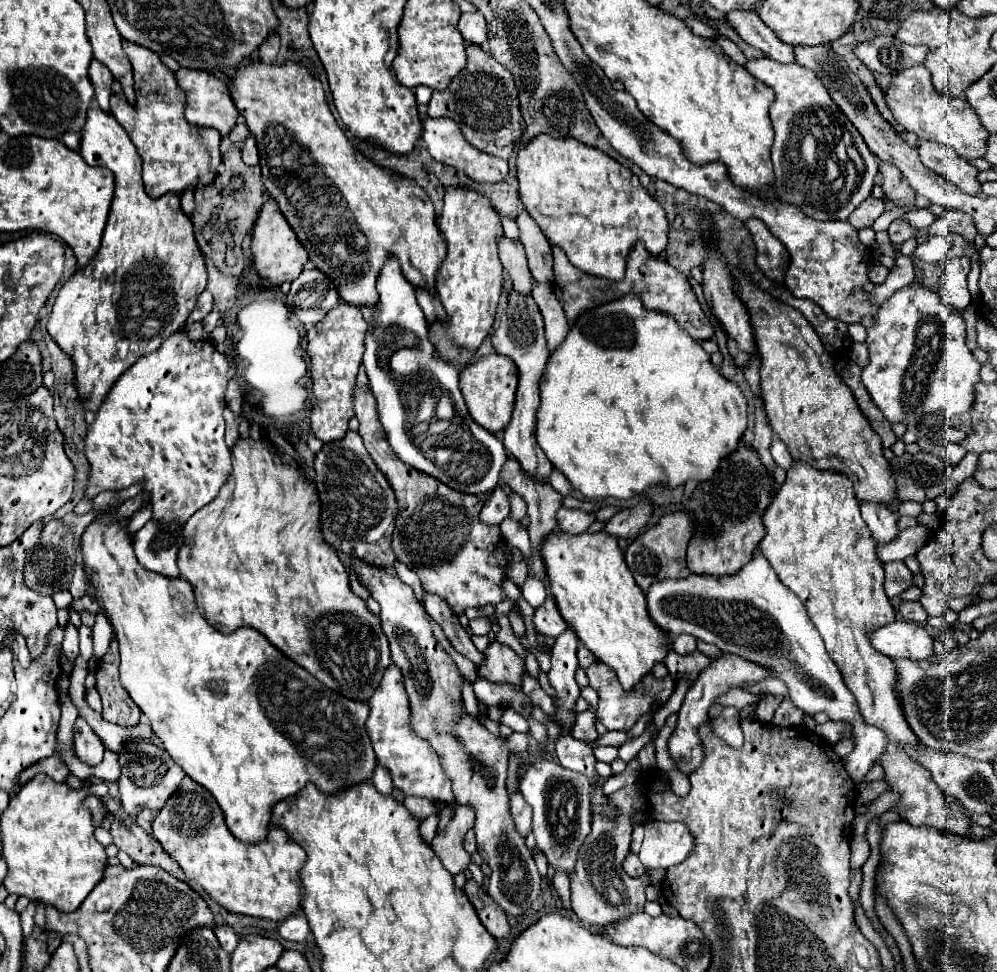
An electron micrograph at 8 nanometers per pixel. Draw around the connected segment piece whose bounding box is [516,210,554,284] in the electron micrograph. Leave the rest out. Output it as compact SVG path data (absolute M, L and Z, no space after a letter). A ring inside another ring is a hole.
M520 210L516 222L520 228L520 242L526 250L528 266L534 280L540 284L552 284L554 264L552 264L552 248L546 236L540 232L540 228L534 224L534 220L528 216L526 210Z

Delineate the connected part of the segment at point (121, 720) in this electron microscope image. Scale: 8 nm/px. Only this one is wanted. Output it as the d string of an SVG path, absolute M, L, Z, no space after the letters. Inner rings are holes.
M115 634L110 642L110 650L98 662L96 690L102 696L104 720L118 726L134 726L140 722L141 710L118 682L118 640Z

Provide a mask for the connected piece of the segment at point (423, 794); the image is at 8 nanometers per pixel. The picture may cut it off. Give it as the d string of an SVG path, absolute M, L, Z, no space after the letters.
M390 664L390 668L384 672L380 686L376 688L368 704L370 704L370 716L366 722L366 730L372 740L380 766L384 766L392 776L394 788L402 790L406 796L426 798L430 802L442 802L450 810L454 810L454 790L450 780L446 780L446 774L442 772L438 754L430 748L430 744L426 744L426 740L418 738L410 728L410 700L404 690L402 670L396 664Z

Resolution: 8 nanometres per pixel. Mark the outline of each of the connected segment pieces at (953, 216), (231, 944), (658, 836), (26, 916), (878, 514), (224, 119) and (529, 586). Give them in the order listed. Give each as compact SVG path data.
M946 210L946 214L938 218L938 222L934 222L932 228L928 228L928 234L958 234L972 242L978 232L968 214L962 214L958 210Z
M216 926L214 934L216 934L220 946L222 946L228 954L232 954L234 948L238 946L238 936L236 936L236 932L234 932L230 926Z
M652 822L646 824L646 836L640 848L640 862L652 868L670 868L688 858L694 848L694 838L686 824Z
M34 902L24 910L24 912L20 912L20 920L22 920L22 932L24 932L24 936L28 936L32 930L30 928L34 928Z
M860 504L862 518L868 524L876 546L890 544L898 536L898 514L882 504Z
M180 68L176 72L176 82L186 94L186 108L184 108L186 120L196 126L216 128L222 136L226 136L238 118L238 110L232 102L232 96L230 96L230 90L226 88L226 84L222 84L220 78L216 78L210 72L194 72L188 68Z
M532 576L526 578L526 582L520 586L522 590L522 596L526 598L526 602L532 606L532 608L538 608L544 598L546 598L546 590L544 590L544 584Z

